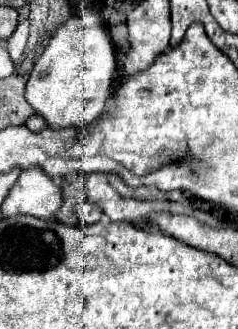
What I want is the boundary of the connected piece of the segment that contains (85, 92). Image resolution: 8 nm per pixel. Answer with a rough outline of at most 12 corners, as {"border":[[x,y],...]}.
{"border":[[72,17],[34,63],[26,101],[86,129],[112,93],[102,17]]}

